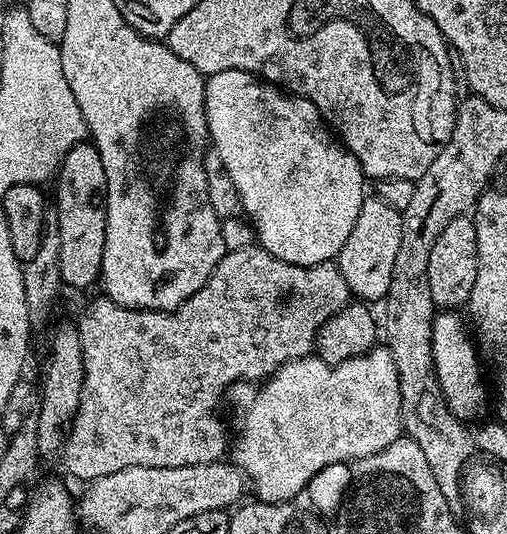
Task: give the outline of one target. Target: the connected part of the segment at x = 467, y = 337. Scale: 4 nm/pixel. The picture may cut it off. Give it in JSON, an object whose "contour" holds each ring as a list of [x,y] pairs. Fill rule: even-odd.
{"contour":[[[440,311],[433,316],[432,319],[432,350],[434,351],[434,363],[436,364],[436,378],[438,379],[438,383],[440,384],[440,390],[442,391],[442,395],[446,399],[446,403],[450,407],[450,411],[453,415],[460,418],[461,421],[465,423],[472,423],[472,420],[475,419],[476,416],[479,415],[480,412],[484,409],[484,385],[486,389],[486,381],[484,383],[483,379],[480,378],[480,369],[482,373],[482,358],[478,352],[478,346],[474,340],[473,334],[470,332],[469,326],[466,324],[465,318],[461,316],[461,314],[456,311]]]}

